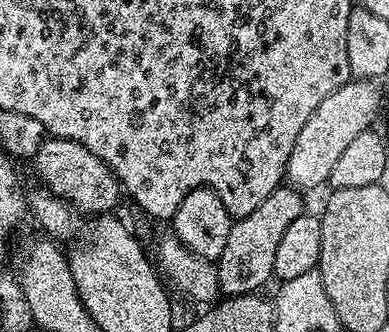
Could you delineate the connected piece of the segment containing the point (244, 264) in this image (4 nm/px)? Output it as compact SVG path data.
M281 184L261 205L253 208L249 216L232 221L229 240L225 240L225 252L217 259L219 289L224 295L249 294L258 291L273 278L273 255L281 236L297 216L305 212L304 195L290 185Z

